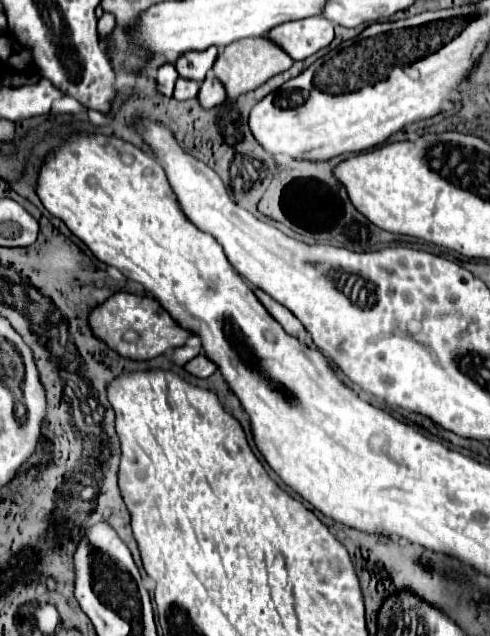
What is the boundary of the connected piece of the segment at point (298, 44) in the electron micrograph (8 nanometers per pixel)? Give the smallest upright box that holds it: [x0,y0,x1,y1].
[267,17,333,61]

